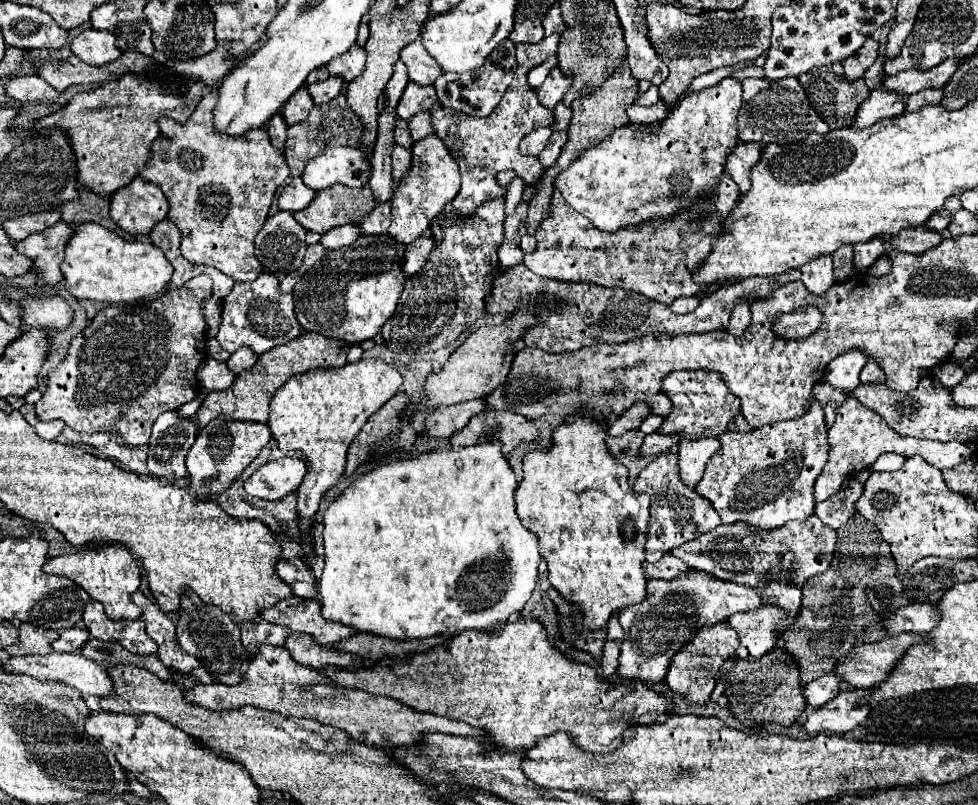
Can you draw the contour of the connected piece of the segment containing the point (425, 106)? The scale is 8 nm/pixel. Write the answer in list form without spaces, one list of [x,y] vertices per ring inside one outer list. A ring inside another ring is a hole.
[[[409,82],[397,104],[397,116],[409,122],[413,114],[421,110],[429,110],[435,102],[437,102],[437,94],[433,86],[417,86],[415,82]]]

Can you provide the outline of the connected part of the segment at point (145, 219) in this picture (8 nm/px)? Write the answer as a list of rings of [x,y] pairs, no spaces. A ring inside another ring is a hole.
[[[139,176],[133,178],[127,186],[119,188],[111,194],[111,218],[113,222],[129,234],[149,234],[151,228],[167,216],[167,198],[163,196],[161,188],[153,182],[145,182]]]

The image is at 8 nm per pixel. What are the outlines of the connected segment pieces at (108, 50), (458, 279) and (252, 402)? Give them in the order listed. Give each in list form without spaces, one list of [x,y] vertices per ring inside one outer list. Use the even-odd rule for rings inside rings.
[[[83,30],[73,42],[71,50],[77,58],[91,66],[107,66],[123,52],[115,46],[115,36],[109,30]]]
[[[495,198],[493,202],[485,202],[477,208],[477,214],[471,214],[469,218],[459,218],[451,212],[439,214],[435,222],[431,224],[431,234],[437,242],[433,248],[433,254],[429,256],[429,262],[419,270],[415,276],[407,278],[407,286],[403,288],[403,294],[399,298],[397,310],[383,326],[383,340],[385,346],[393,352],[407,352],[407,354],[425,354],[439,350],[459,338],[467,326],[475,324],[485,316],[485,294],[491,290],[491,274],[499,270],[497,252],[499,246],[505,240],[505,200]]]
[[[303,332],[297,336],[293,342],[275,346],[273,350],[265,352],[259,356],[259,362],[237,374],[233,386],[229,386],[223,392],[213,392],[207,394],[199,412],[197,420],[201,426],[207,426],[209,420],[213,418],[223,418],[223,420],[251,420],[251,422],[267,422],[269,414],[269,400],[281,388],[293,374],[301,374],[313,368],[339,368],[347,364],[347,352],[349,344],[339,338],[327,338],[317,332]]]

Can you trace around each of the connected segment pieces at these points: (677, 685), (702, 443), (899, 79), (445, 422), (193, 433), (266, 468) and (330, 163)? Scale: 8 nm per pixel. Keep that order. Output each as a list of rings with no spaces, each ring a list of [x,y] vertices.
[[[717,622],[713,626],[699,628],[693,638],[671,658],[671,666],[667,672],[667,686],[671,692],[679,692],[687,696],[693,704],[703,704],[709,700],[715,688],[715,676],[725,660],[729,660],[739,648],[737,632],[727,622]]]
[[[685,438],[679,442],[679,468],[681,478],[689,486],[697,486],[701,474],[705,470],[707,460],[721,450],[721,442],[717,438]]]
[[[953,58],[941,62],[941,66],[935,66],[933,70],[905,70],[901,74],[883,78],[883,88],[889,92],[897,92],[901,96],[911,96],[919,90],[929,88],[943,88],[945,82],[953,76],[957,70],[957,62]]]
[[[483,398],[471,400],[467,404],[457,404],[451,408],[437,408],[427,418],[427,432],[425,434],[435,436],[435,438],[453,436],[453,432],[461,430],[471,420],[471,416],[485,412],[487,408],[489,406]]]
[[[179,410],[161,414],[151,432],[147,468],[151,474],[169,478],[183,478],[187,474],[185,456],[197,438],[199,426],[191,418],[181,418]]]
[[[283,456],[263,464],[247,482],[245,490],[251,496],[265,500],[283,500],[299,488],[307,474],[307,464],[295,456]]]
[[[333,146],[305,164],[301,180],[313,190],[323,190],[333,184],[361,188],[369,180],[369,166],[365,162],[365,152],[363,148]]]

